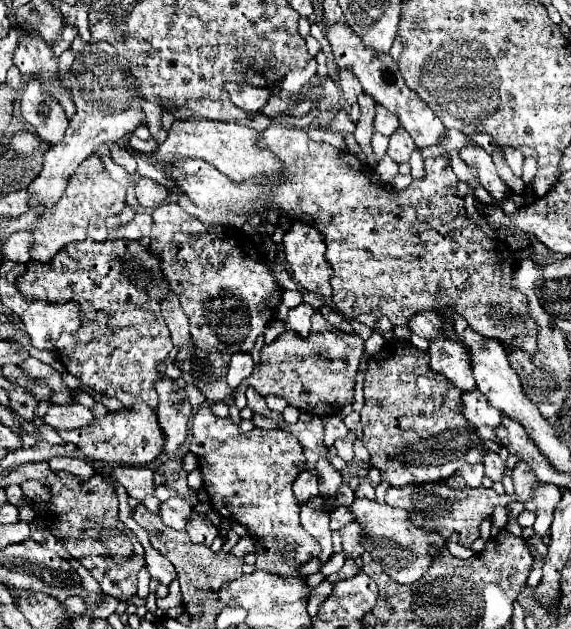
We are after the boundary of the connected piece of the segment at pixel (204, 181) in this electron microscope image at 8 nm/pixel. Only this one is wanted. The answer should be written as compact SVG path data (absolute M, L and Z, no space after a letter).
M270 124L262 132L260 144L270 148L284 162L280 176L268 180L252 178L248 182L236 184L230 182L224 174L218 174L214 166L196 158L178 158L174 166L168 166L172 176L178 178L180 188L192 198L194 204L202 208L226 208L226 210L244 210L254 212L252 202L270 188L270 184L284 182L280 188L274 188L270 194L270 204L278 204L280 212L304 220L316 226L326 240L326 260L334 270L332 278L332 304L346 318L356 318L362 312L380 308L394 326L406 326L408 318L420 310L434 310L442 306L452 306L468 326L486 338L498 340L504 348L514 346L514 350L526 348L528 354L534 354L536 348L536 330L538 324L532 322L526 296L520 290L512 288L516 256L514 250L500 238L490 238L464 210L464 198L454 194L458 176L454 174L450 160L446 156L424 160L424 178L414 180L408 188L396 190L388 182L376 178L374 168L362 162L358 156L336 150L330 144L314 142L306 136L302 128L290 128L280 124Z

